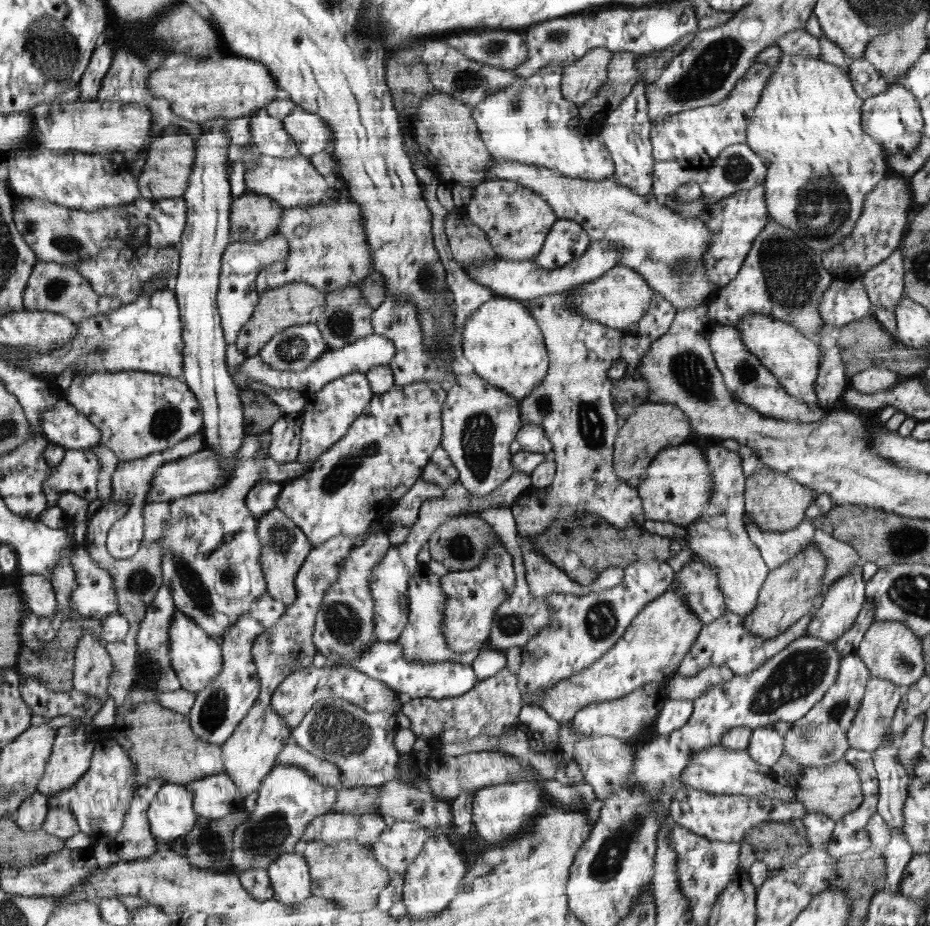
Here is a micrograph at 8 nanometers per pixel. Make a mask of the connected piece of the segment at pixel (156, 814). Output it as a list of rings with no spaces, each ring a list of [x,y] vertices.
[[[164,784],[154,802],[148,807],[147,817],[151,823],[151,833],[155,836],[157,844],[164,843],[171,848],[171,844],[175,843],[176,839],[187,835],[197,823],[198,816],[194,809],[194,797],[191,791],[185,785]]]

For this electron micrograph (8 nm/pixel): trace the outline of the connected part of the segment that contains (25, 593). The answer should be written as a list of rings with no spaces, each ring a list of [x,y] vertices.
[[[21,573],[21,576],[18,587],[28,609],[38,616],[54,615],[58,607],[58,598],[50,578],[46,580],[44,576],[32,573]]]

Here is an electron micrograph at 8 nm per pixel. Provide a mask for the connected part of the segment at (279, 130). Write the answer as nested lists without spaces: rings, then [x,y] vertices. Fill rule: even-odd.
[[[265,108],[257,110],[248,118],[251,120],[253,142],[261,154],[276,158],[300,155],[283,121],[268,116]]]

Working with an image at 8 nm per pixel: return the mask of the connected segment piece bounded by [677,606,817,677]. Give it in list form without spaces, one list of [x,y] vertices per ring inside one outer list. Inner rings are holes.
[[[817,606],[804,618],[801,618],[790,628],[787,628],[781,635],[775,636],[774,638],[766,640],[758,635],[753,635],[744,625],[743,617],[732,611],[726,611],[720,618],[713,620],[711,623],[703,624],[699,635],[697,636],[696,642],[689,648],[688,654],[681,660],[677,673],[684,676],[694,676],[697,672],[700,672],[702,668],[708,668],[713,664],[716,666],[726,665],[736,676],[750,676],[750,672],[755,671],[759,666],[762,666],[769,658],[776,656],[778,652],[784,650],[791,642],[794,642],[797,638],[805,636],[805,630],[809,627],[811,616],[817,609]]]

